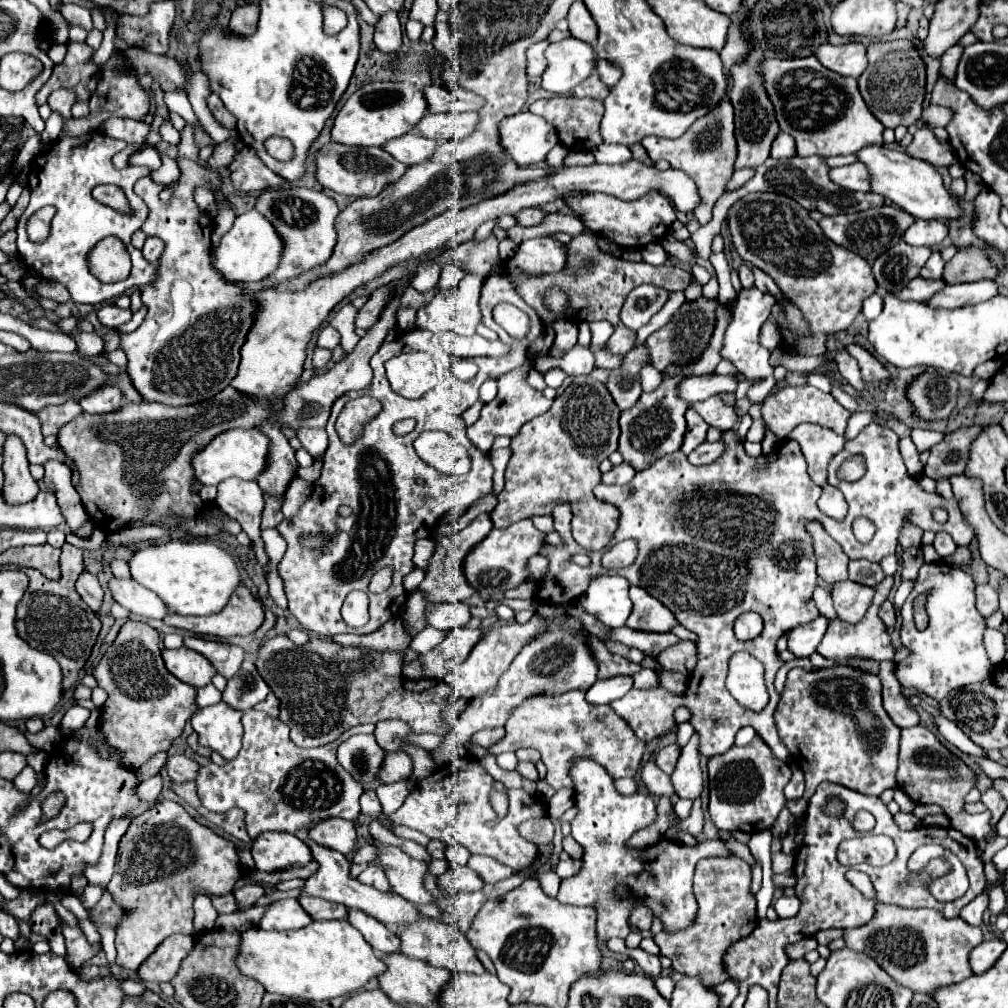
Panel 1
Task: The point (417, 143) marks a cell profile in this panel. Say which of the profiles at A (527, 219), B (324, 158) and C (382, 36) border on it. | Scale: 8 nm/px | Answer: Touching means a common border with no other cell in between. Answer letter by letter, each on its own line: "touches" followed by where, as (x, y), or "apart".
A: apart
B: touches (394, 157)
C: apart

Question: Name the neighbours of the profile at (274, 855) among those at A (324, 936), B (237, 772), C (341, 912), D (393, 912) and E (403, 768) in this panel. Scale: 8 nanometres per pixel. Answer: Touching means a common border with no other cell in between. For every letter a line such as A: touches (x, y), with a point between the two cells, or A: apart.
A: apart
B: touches (282, 831)
C: apart
D: touches (310, 850)
E: apart

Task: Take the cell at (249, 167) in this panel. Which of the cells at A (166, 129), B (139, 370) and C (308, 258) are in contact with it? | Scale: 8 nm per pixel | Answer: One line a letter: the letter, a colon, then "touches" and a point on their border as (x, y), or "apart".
A: apart
B: touches (233, 159)
C: touches (270, 188)

